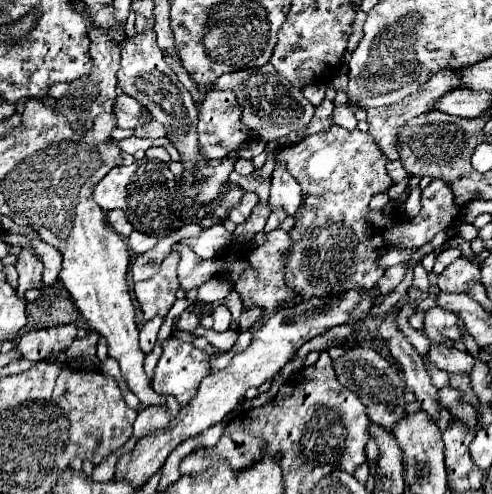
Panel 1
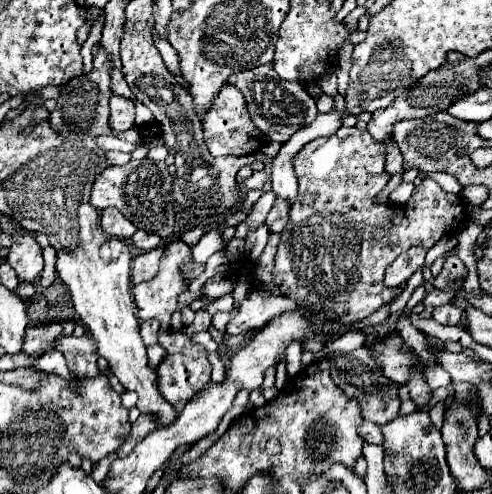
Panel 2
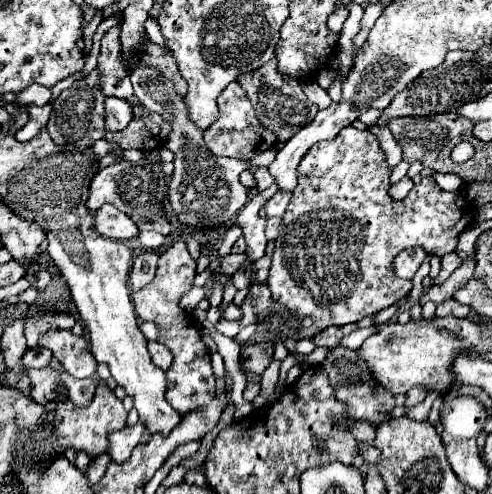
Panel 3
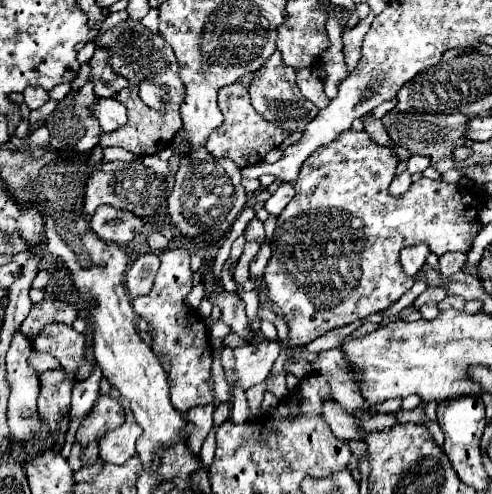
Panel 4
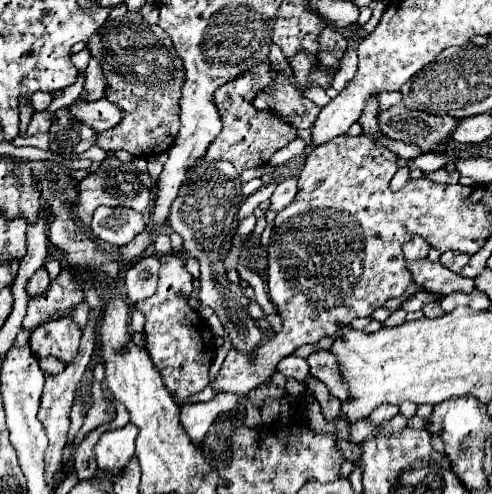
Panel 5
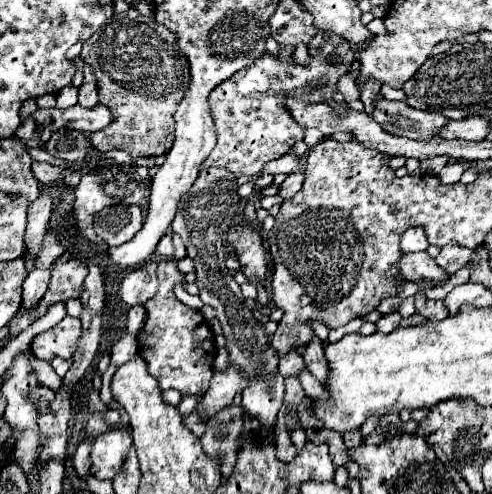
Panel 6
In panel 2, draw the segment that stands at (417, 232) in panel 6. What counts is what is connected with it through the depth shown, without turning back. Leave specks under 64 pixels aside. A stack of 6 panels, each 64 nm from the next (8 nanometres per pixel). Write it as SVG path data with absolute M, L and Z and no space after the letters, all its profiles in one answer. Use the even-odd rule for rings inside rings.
M410 248L404 254L400 254L386 270L386 286L398 286L402 282L408 282L410 276L420 270L424 266L424 256L426 256L426 248Z

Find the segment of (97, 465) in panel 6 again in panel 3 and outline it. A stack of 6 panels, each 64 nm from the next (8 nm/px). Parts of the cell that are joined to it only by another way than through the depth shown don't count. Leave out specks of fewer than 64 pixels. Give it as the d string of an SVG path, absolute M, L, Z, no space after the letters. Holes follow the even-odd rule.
M140 422L134 426L126 426L120 432L112 432L112 436L108 436L106 454L112 458L112 462L122 464L124 460L128 460L132 450L138 446L142 434L144 434L144 424L140 424Z

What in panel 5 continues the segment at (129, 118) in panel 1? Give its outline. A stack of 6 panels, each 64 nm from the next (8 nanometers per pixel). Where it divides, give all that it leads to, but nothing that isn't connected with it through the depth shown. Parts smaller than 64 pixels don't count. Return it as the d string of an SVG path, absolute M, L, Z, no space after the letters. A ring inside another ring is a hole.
M106 98L98 102L84 102L84 104L74 104L72 112L76 110L76 120L84 120L86 124L92 124L96 132L104 132L108 128L114 128L120 122L120 108L108 102Z

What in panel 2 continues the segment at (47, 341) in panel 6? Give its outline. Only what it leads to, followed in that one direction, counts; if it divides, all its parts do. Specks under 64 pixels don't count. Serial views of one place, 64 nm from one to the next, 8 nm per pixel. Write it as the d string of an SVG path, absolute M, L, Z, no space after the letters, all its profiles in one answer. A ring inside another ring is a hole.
M84 334L82 338L76 336L62 336L54 342L54 348L66 356L68 368L76 378L92 378L98 376L96 360L96 342L90 334Z

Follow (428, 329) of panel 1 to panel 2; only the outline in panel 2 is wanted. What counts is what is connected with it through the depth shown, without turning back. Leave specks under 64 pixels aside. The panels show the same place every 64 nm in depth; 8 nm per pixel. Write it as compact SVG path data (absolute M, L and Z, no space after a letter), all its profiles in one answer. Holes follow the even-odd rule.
M446 304L446 306L438 306L434 310L434 320L440 322L440 324L460 324L462 322L462 314L464 310L462 308L456 308L456 304Z

